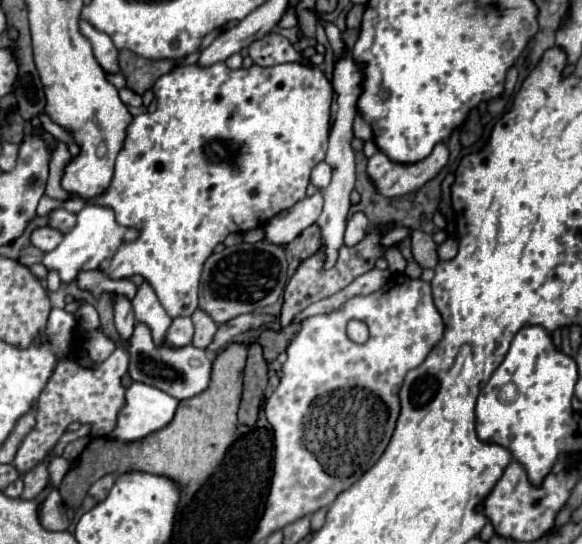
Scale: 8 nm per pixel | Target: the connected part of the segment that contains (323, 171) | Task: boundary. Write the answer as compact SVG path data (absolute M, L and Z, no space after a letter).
M320 162L318 166L314 166L312 176L310 176L310 182L312 182L316 188L324 190L324 188L330 184L330 166L328 166L326 162Z

